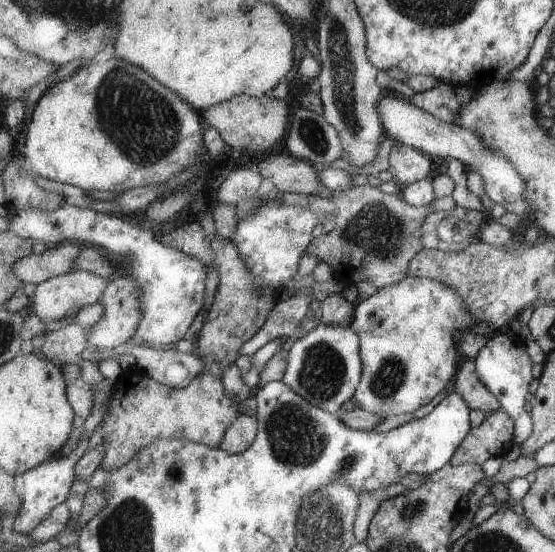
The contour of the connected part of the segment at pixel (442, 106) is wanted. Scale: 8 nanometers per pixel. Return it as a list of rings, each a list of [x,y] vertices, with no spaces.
[[[443,81],[424,92],[415,92],[407,97],[407,101],[427,110],[427,113],[434,114],[436,118],[451,123],[457,119],[462,106],[457,101],[455,86]]]

